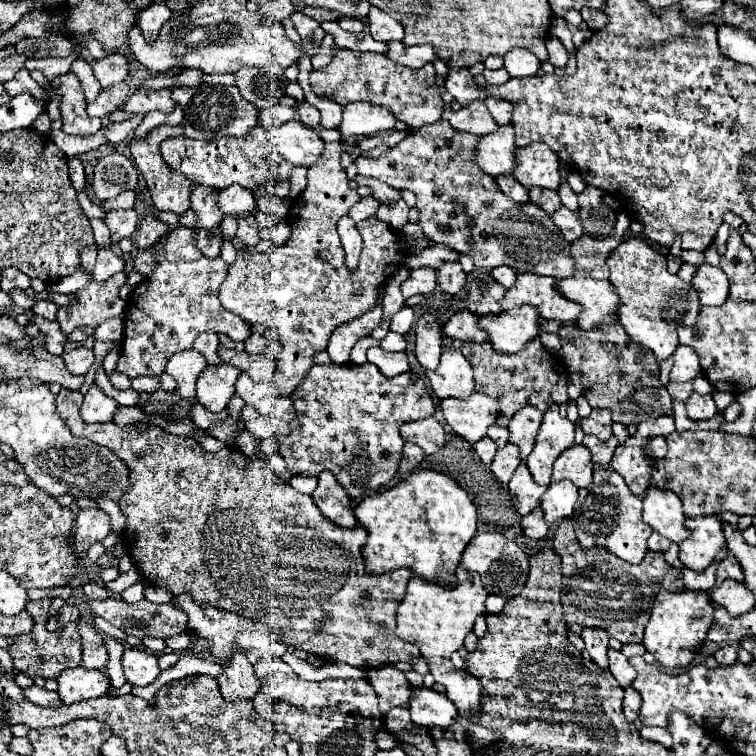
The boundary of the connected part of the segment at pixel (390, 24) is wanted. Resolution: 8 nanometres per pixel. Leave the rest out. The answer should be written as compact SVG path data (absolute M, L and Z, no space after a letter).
M376 6L370 8L368 22L370 22L370 34L374 40L390 42L390 40L402 40L404 38L402 24L396 22L394 18L390 18L386 12L382 12Z

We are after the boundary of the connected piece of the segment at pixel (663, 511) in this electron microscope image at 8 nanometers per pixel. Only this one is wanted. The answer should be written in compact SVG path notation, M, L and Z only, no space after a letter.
M650 486L650 492L644 496L644 522L650 524L656 532L680 544L690 538L690 530L684 526L686 516L682 508L682 500L670 490Z

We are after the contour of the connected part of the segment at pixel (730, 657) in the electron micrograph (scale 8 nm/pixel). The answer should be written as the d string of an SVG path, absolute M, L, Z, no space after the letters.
M726 644L726 646L722 646L720 650L714 652L714 658L720 666L728 666L728 664L736 662L736 650L738 650L736 644Z

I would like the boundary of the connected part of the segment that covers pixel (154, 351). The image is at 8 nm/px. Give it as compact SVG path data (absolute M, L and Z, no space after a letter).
M176 228L164 240L156 268L130 294L124 310L124 338L118 372L128 378L158 376L164 372L168 358L176 352L192 348L200 332L224 332L234 342L244 342L252 334L252 326L226 310L218 300L218 288L226 278L226 262L222 258L206 258L194 246L194 230Z

